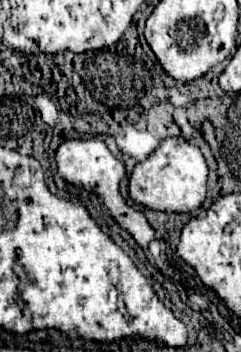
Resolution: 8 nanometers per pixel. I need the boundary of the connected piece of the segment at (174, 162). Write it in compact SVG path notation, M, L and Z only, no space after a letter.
M165 138L161 140L159 148L149 154L147 160L139 162L133 168L131 180L129 180L129 196L135 204L153 208L153 210L165 210L165 212L193 212L197 210L207 192L207 162L197 146L191 146L185 138Z

